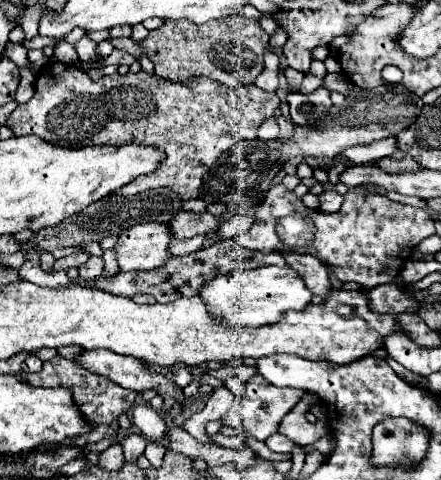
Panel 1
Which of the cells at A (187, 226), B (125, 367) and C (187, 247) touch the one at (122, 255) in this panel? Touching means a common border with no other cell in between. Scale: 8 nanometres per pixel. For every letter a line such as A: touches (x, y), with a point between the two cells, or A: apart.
A: touches (169, 230)
B: apart
C: touches (168, 248)

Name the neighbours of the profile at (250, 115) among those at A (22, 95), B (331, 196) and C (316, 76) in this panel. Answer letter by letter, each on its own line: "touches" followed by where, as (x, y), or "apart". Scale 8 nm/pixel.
A: touches (34, 90)
B: apart
C: apart

